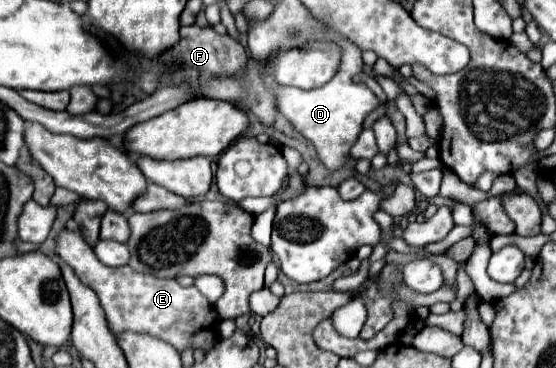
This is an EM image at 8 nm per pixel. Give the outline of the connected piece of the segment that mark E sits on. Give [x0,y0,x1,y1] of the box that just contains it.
[55,229,221,351]

